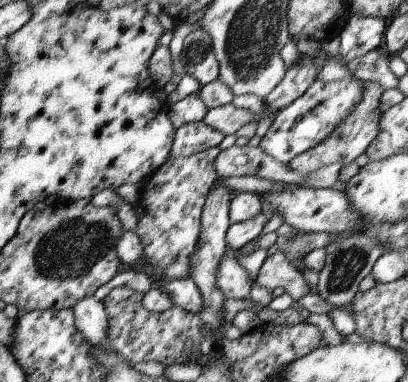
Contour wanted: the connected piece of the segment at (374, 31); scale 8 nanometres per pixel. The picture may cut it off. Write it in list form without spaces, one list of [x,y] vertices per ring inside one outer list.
[[[350,17],[344,31],[338,37],[340,39],[338,53],[342,55],[342,61],[356,63],[368,51],[378,49],[384,33],[386,33],[386,19]]]

